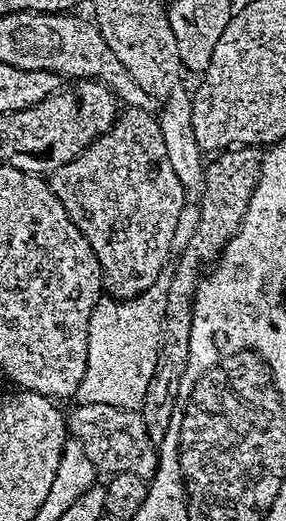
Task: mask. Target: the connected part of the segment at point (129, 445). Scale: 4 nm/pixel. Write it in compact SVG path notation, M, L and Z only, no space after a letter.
M79 404L70 414L68 420L65 420L68 433L81 442L87 458L91 460L94 469L98 472L105 472L107 476L119 473L130 473L140 470L140 473L147 478L151 478L157 471L159 458L154 445L147 438L146 430L140 411L121 410L117 406Z

